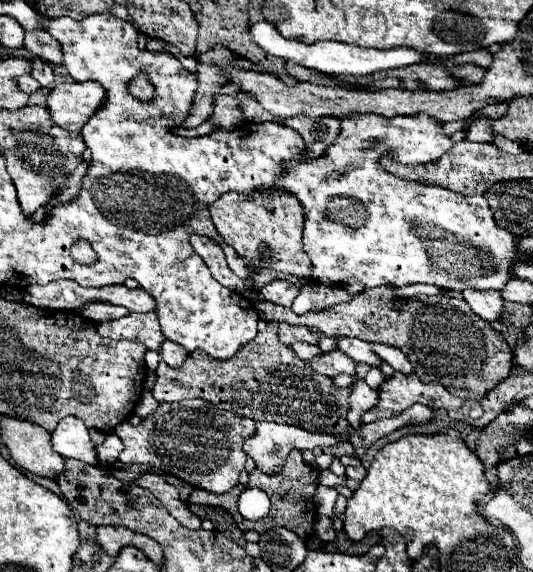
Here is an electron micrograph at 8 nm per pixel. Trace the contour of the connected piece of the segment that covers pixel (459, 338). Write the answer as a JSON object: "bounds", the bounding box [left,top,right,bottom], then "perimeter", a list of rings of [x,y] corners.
{"bounds":[256,285,512,399],"perimeter":[[[382,285],[382,287],[366,287],[364,291],[358,291],[352,295],[348,303],[338,303],[334,307],[326,307],[320,311],[308,311],[302,315],[296,315],[290,307],[284,309],[282,305],[272,305],[268,301],[258,301],[256,311],[260,319],[264,321],[286,321],[292,325],[306,325],[306,327],[318,327],[328,337],[358,337],[364,341],[384,343],[392,347],[400,347],[406,357],[410,359],[414,373],[424,383],[440,383],[444,385],[452,395],[462,399],[482,399],[488,391],[492,391],[496,385],[500,385],[508,373],[512,371],[512,349],[504,341],[504,337],[488,325],[488,321],[480,321],[476,313],[466,305],[460,291],[448,291],[440,295],[414,295],[414,297],[398,297],[394,285]]]}

